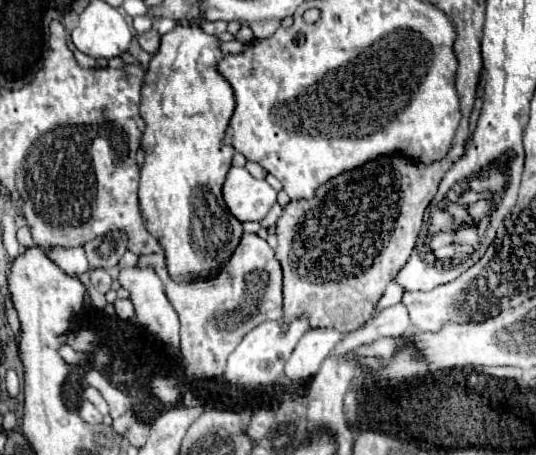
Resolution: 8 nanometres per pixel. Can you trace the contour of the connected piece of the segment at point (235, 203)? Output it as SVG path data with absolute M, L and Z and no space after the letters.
M230 168L224 182L224 202L240 220L260 222L276 204L276 190L266 180L256 180L246 168Z

